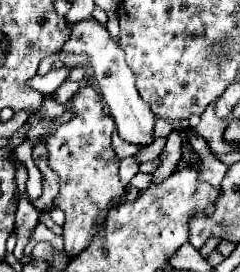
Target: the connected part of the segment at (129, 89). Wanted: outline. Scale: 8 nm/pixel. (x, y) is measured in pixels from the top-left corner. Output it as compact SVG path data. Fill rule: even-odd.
M83 19L83 21L73 25L71 37L63 45L61 51L63 53L75 53L75 55L83 53L89 57L91 67L95 71L95 79L99 83L99 91L111 109L111 117L117 123L119 137L127 143L137 145L137 147L151 145L153 143L155 115L151 113L147 103L143 103L143 99L139 97L139 91L135 87L135 73L127 67L127 63L123 59L123 49L117 47L117 43L111 39L107 29L101 23L97 23L95 19Z

